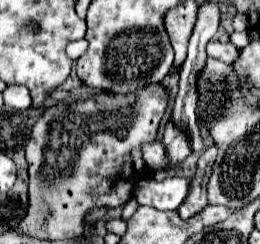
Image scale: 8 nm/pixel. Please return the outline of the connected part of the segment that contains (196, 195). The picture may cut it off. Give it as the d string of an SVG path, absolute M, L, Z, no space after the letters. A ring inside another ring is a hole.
M214 146L206 148L200 154L198 164L196 164L196 172L194 172L192 182L190 182L190 196L186 196L186 204L182 204L182 208L178 208L180 218L184 218L184 220L192 218L194 214L198 214L208 204L208 200L206 200L206 182L208 182L214 158L216 158Z

